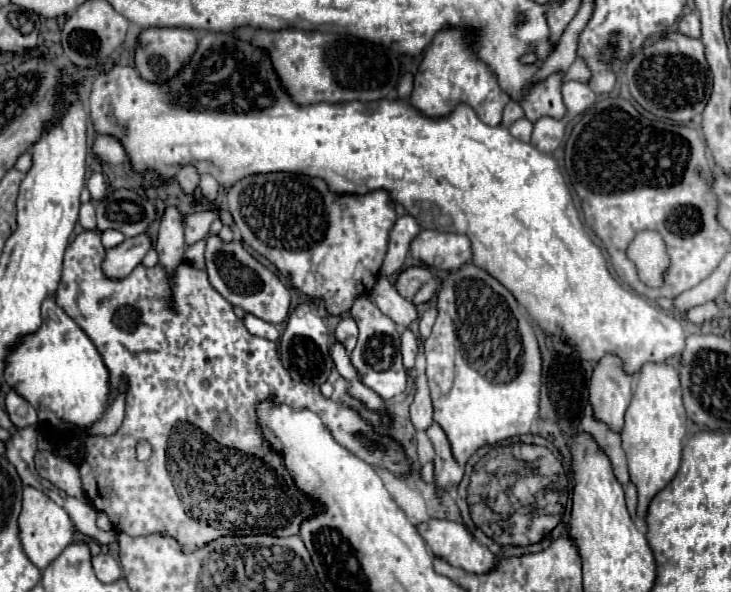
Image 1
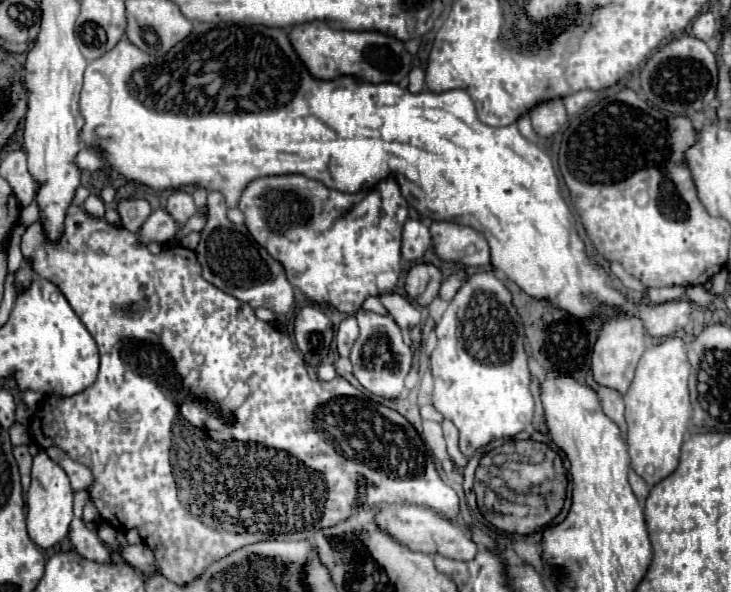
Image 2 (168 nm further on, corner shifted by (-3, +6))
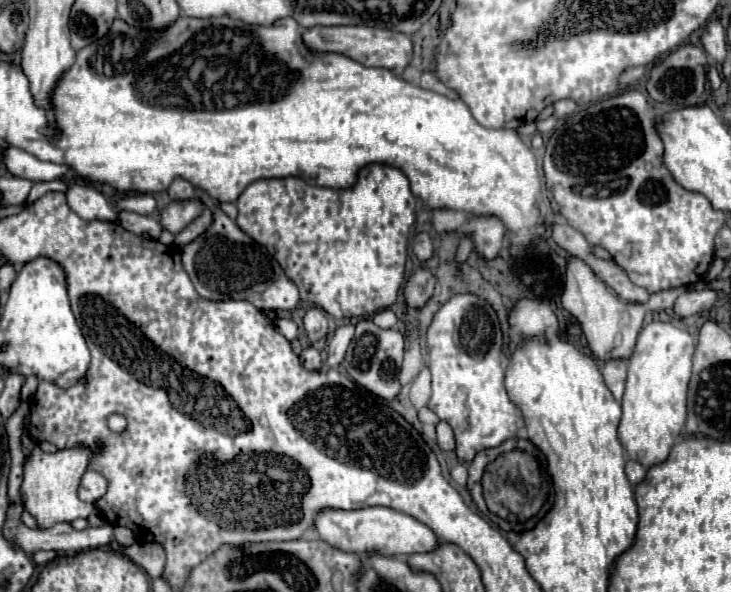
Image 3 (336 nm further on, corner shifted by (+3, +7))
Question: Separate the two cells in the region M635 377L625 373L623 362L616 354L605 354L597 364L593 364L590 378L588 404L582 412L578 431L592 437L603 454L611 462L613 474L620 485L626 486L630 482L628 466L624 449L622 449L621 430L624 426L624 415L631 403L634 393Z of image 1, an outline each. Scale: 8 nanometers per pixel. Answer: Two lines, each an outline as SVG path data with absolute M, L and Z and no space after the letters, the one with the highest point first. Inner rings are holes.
M605 354L593 364L588 402L594 417L621 434L624 415L634 393L635 377L625 373L623 362L616 354Z
M589 403L582 412L578 431L592 437L592 441L597 443L599 449L609 458L617 482L622 486L628 485L630 475L628 474L626 455L622 449L621 436L604 423L597 421Z

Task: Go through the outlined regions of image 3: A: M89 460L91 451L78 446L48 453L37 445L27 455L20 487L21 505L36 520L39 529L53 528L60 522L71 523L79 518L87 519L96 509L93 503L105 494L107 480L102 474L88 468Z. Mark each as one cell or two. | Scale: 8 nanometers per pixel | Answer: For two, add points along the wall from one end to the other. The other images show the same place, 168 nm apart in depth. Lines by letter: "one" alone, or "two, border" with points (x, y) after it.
A: two, border (87, 467), (79, 479), (76, 492), (83, 501), (92, 503)

